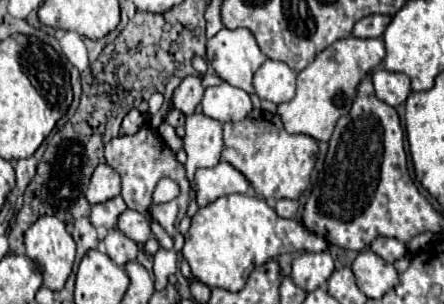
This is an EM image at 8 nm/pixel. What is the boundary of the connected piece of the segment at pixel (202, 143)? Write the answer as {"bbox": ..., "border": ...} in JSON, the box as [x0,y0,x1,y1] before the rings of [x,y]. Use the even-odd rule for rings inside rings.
{"bbox":[185,113,221,191],"border":[[[193,113],[191,117],[187,117],[185,131],[185,169],[193,191],[193,173],[199,167],[215,167],[221,159],[221,123],[203,113]]]}

